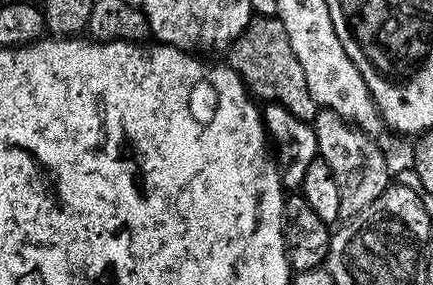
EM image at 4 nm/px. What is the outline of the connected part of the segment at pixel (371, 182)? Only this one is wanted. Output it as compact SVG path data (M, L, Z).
M320 110L313 126L320 158L329 164L344 189L340 195L340 220L345 223L354 222L373 205L373 201L380 199L393 186L391 167L387 164L382 149L372 140L374 138L350 120L341 118L335 111Z

